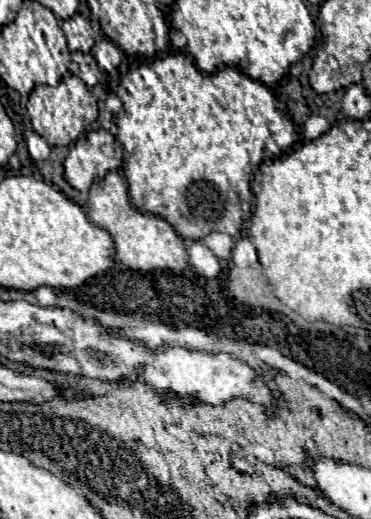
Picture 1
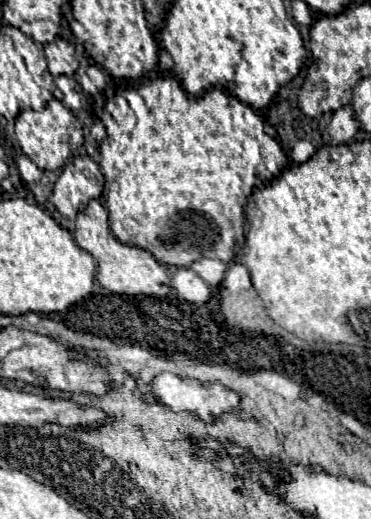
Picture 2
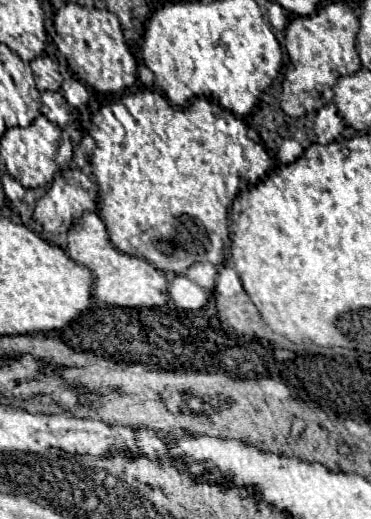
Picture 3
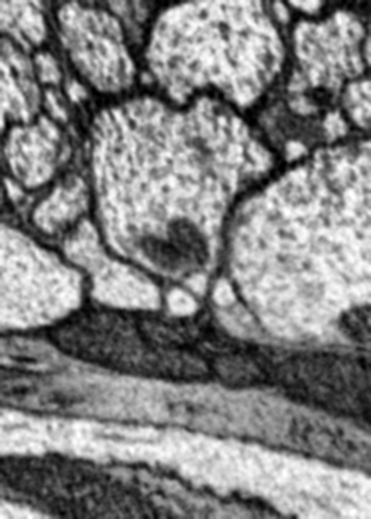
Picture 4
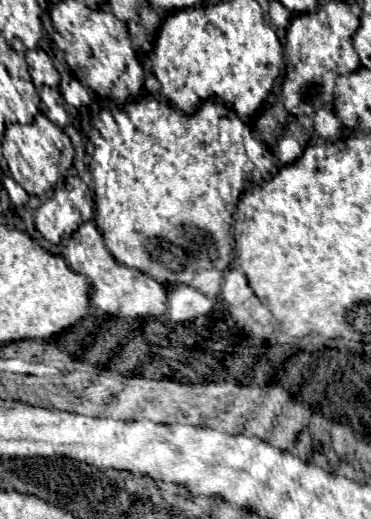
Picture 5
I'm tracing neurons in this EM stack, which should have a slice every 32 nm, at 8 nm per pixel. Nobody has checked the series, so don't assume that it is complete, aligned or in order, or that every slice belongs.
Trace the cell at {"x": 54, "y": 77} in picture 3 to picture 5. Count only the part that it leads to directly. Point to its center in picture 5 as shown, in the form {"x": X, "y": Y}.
{"x": 42, "y": 71}

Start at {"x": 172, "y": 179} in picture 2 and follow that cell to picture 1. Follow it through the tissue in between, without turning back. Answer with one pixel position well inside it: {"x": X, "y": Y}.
{"x": 192, "y": 140}

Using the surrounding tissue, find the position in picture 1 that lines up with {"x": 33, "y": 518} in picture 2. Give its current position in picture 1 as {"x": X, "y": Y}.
{"x": 34, "y": 500}

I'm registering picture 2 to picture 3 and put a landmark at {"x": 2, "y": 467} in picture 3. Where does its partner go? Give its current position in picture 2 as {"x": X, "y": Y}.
{"x": 4, "y": 442}

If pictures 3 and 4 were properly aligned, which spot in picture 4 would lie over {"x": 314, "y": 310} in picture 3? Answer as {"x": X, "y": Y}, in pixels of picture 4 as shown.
{"x": 317, "y": 311}

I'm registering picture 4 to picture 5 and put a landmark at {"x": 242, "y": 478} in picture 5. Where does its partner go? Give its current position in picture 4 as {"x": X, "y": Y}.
{"x": 233, "y": 476}

